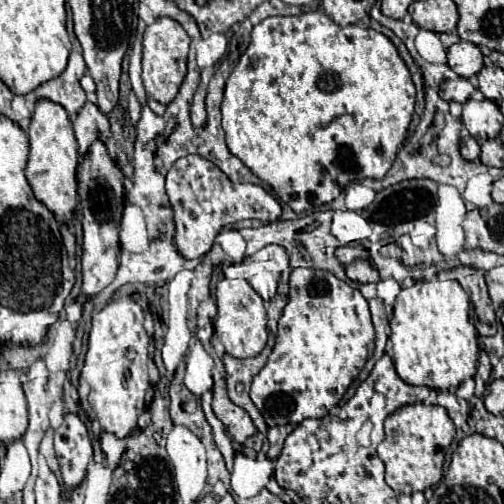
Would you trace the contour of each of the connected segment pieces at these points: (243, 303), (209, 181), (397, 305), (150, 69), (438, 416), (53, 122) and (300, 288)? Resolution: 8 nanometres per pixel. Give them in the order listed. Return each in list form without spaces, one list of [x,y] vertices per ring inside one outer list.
[[[224,278],[222,282],[216,284],[216,322],[214,330],[216,336],[222,340],[226,354],[234,358],[252,358],[262,352],[268,341],[267,325],[267,306],[264,300],[246,284],[246,280],[228,280]]]
[[[184,156],[180,158],[166,176],[166,190],[170,204],[174,208],[174,246],[186,260],[202,258],[210,252],[218,232],[244,218],[258,218],[262,222],[278,220],[282,208],[274,196],[256,184],[234,184],[216,164],[202,156]]]
[[[424,280],[412,288],[404,288],[394,302],[390,330],[394,346],[392,360],[406,384],[446,390],[450,386],[458,388],[464,380],[476,376],[478,336],[470,322],[470,298],[456,280]]]
[[[168,16],[158,18],[150,24],[143,34],[142,42],[142,80],[146,94],[160,104],[168,104],[178,94],[178,88],[186,76],[186,56],[188,56],[190,36],[186,30]]]
[[[412,404],[396,410],[384,422],[386,438],[378,444],[378,456],[386,466],[386,484],[398,494],[424,492],[442,478],[444,452],[450,446],[456,428],[442,406]]]
[[[38,100],[30,128],[30,158],[26,166],[26,178],[32,186],[34,196],[50,208],[50,212],[56,216],[58,224],[68,224],[74,218],[74,208],[78,204],[78,144],[74,140],[72,122],[68,120],[66,110],[60,104],[54,104],[50,100]]]
[[[294,268],[290,274],[288,304],[278,320],[278,336],[266,366],[254,376],[250,398],[264,416],[266,424],[298,426],[306,418],[324,418],[340,402],[348,386],[364,368],[368,354],[374,350],[374,326],[370,320],[368,300],[358,288],[338,280],[334,274],[314,268]]]

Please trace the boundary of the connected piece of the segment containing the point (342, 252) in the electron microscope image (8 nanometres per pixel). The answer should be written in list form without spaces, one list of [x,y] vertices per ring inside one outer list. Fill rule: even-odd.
[[[340,246],[340,248],[336,248],[336,258],[346,266],[352,260],[358,260],[358,258],[360,260],[370,260],[370,254],[362,246]]]

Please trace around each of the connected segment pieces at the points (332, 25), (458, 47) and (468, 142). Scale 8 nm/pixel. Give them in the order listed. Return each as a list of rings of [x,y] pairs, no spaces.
[[[318,10],[300,14],[300,16],[272,16],[272,18],[262,20],[262,24],[254,26],[252,42],[250,42],[248,50],[244,52],[244,56],[240,58],[240,62],[234,66],[234,70],[226,82],[226,92],[224,92],[224,100],[222,100],[222,128],[226,132],[228,150],[236,158],[240,158],[262,182],[268,182],[272,186],[272,190],[276,192],[276,196],[280,196],[282,202],[286,202],[296,214],[302,214],[306,210],[312,210],[314,206],[332,202],[354,180],[362,180],[362,178],[382,180],[382,176],[386,176],[386,172],[390,170],[390,166],[396,158],[400,144],[406,140],[406,130],[408,130],[408,126],[412,122],[412,114],[414,114],[414,100],[416,100],[416,90],[414,90],[410,72],[408,72],[404,60],[400,58],[396,46],[384,34],[380,34],[372,28],[370,30],[362,28],[358,24],[350,24],[350,26],[342,28],[332,18],[328,18],[324,12],[318,12]]]
[[[458,42],[448,48],[448,66],[462,78],[470,78],[478,74],[484,66],[484,56],[478,46],[470,42]]]
[[[470,134],[462,136],[462,140],[460,140],[460,154],[466,160],[476,160],[480,156],[480,146],[478,146],[478,142]]]

